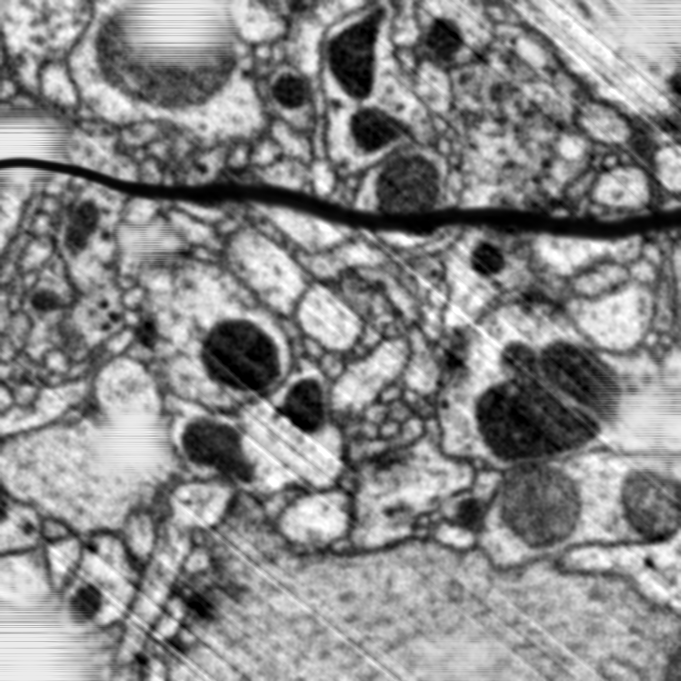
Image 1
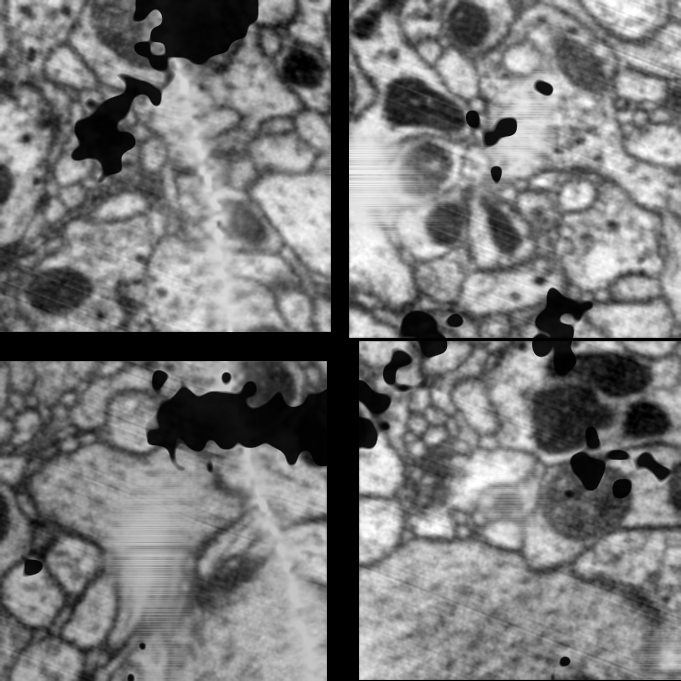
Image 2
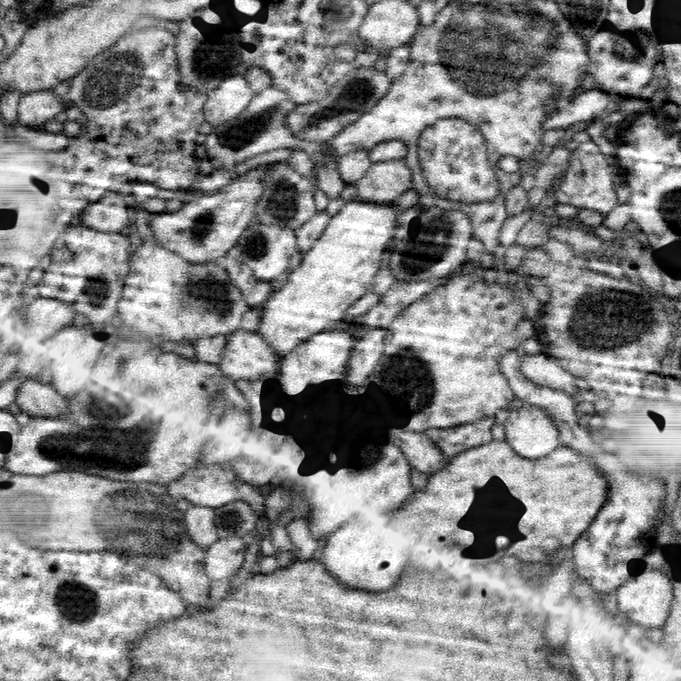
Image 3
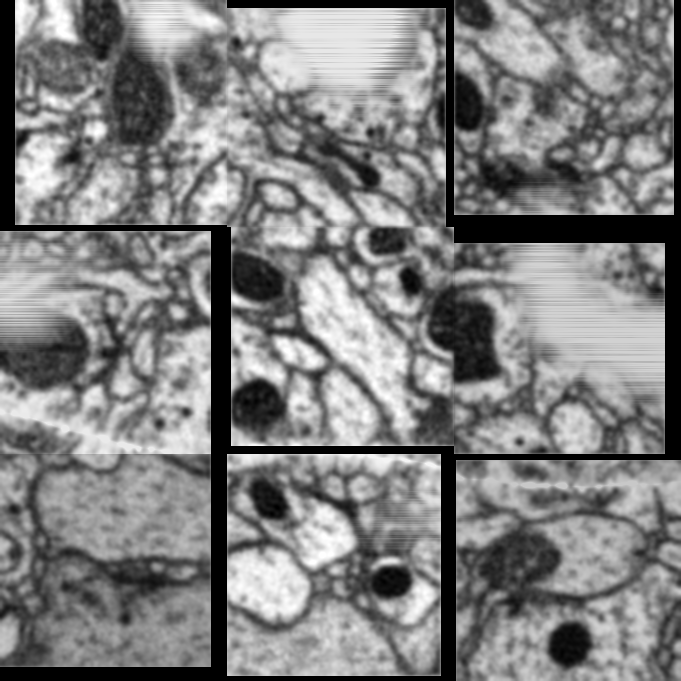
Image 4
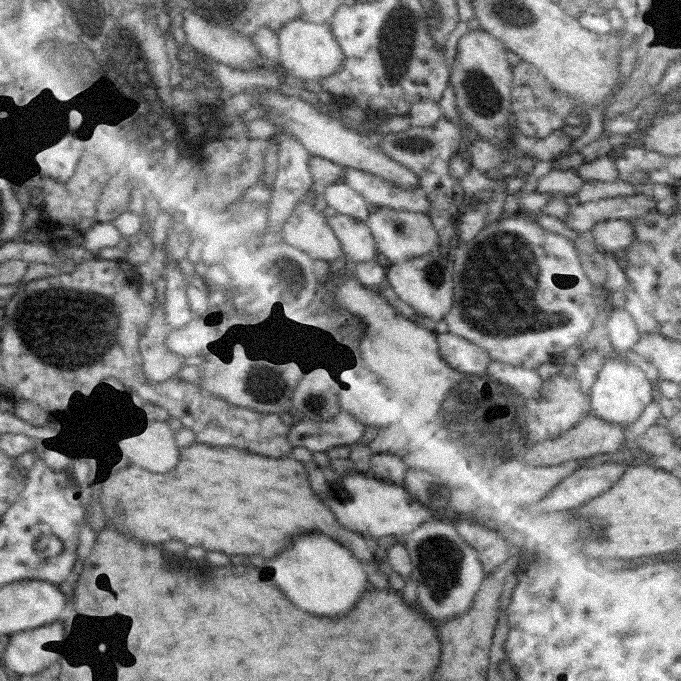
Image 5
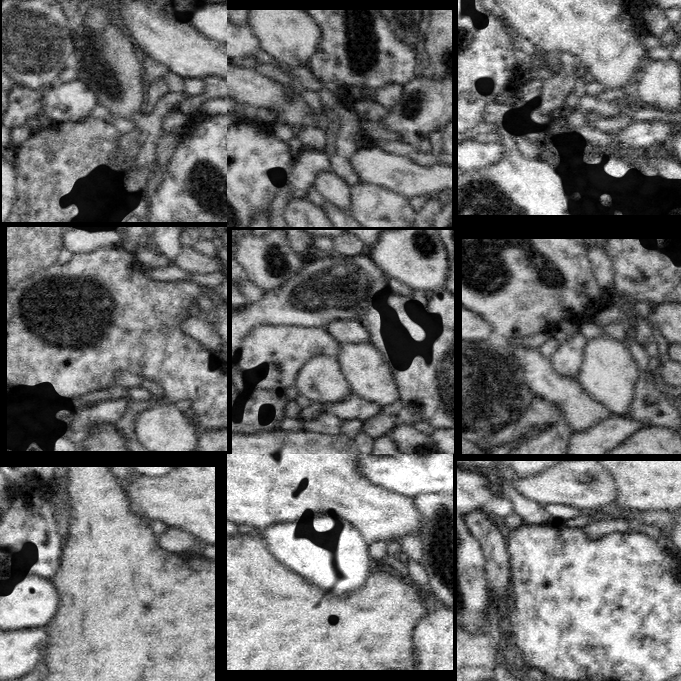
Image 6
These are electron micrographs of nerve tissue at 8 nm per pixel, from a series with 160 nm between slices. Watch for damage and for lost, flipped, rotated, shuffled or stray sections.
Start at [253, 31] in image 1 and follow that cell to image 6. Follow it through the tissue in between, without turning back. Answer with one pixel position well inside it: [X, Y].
[286, 31]

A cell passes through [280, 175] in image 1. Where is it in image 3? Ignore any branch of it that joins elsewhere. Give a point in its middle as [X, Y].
[384, 184]

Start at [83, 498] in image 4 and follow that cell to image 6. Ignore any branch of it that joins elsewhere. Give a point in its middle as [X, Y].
[272, 469]

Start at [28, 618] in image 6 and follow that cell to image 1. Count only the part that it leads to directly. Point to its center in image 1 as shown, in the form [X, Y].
[21, 581]

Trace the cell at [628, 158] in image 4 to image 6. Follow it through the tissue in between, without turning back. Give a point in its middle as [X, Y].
[661, 85]

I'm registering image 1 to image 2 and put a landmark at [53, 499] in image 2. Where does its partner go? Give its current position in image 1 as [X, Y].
[48, 484]

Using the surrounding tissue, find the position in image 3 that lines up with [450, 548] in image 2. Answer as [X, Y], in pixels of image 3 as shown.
[280, 565]

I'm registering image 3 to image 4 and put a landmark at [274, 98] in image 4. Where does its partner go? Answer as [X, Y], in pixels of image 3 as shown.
[389, 61]

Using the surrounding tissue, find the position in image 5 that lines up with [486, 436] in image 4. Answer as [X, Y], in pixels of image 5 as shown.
[528, 388]

